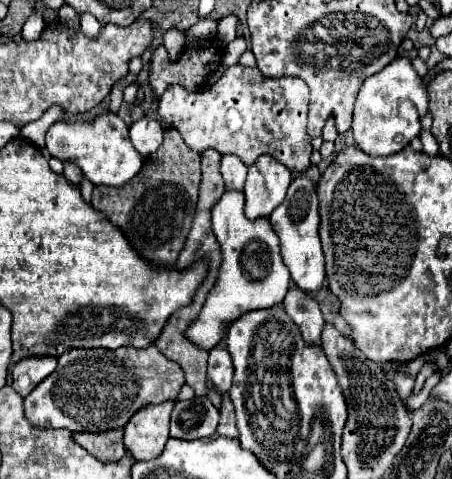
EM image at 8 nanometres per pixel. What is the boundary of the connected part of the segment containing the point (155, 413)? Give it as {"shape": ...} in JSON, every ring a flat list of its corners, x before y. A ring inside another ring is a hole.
{"shape":[[174,401,162,405,148,405,132,415,132,421,124,427,124,447,134,461,148,461,158,457,168,441,168,423]]}

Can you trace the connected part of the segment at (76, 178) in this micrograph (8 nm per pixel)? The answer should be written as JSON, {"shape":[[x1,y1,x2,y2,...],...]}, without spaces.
{"shape":[[64,163,64,177,68,179,68,183,72,183,74,187,80,187,80,179,82,179,82,173,80,169,74,165,74,163]]}

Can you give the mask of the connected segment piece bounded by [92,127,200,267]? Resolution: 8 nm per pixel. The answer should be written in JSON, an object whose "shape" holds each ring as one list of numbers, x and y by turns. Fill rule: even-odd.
{"shape":[[166,127,164,143,160,145,160,149,154,155,146,157,140,173,132,181,128,181,128,185,94,187,92,207,96,211,104,213,106,219,112,221,124,233,124,237,128,237,130,245,142,257,146,257,148,263,152,263,156,267,166,267,166,265,176,263,178,253,184,247,184,241,192,227,194,213,196,213,196,201,198,201,198,185,200,185,200,153,192,153,192,149,188,149,188,145,184,145,184,139,180,137,180,133,176,133,176,129]]}

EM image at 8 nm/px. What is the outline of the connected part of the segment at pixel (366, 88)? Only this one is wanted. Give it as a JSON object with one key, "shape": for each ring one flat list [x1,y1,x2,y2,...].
{"shape":[[406,55,396,57,396,61,392,61,392,65,388,65,388,69,382,69,380,73,376,73,376,77,368,77,368,81,364,81,364,85,360,87,360,93,356,95,354,121,352,121,354,141,370,157,388,157,392,153,398,153,414,137,420,135,420,131,422,131,420,119,426,111,428,111,428,93,426,93,426,85,422,83,422,77,414,71,410,57,406,57]]}

